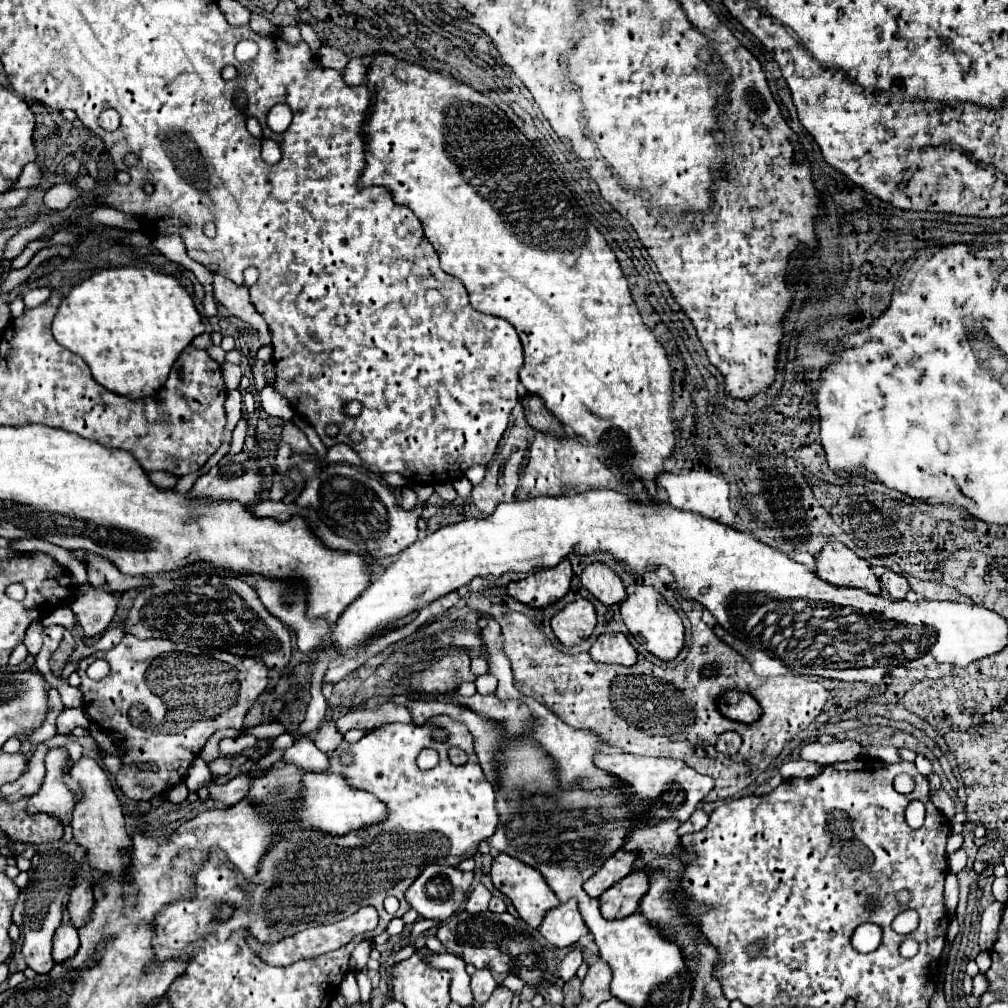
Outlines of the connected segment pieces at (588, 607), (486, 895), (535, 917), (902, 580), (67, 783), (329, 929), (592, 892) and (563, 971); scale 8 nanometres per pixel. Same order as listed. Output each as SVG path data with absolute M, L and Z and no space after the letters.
M579 598L567 604L561 612L557 612L551 620L551 628L561 644L575 646L583 638L589 638L595 628L595 608L589 600Z
M477 884L477 886L473 888L473 892L469 894L469 898L467 898L465 910L467 910L469 914L483 912L483 910L487 910L489 898L491 898L491 892L489 892L489 890L487 890L483 884Z
M499 854L497 858L493 858L491 880L493 880L495 888L501 890L511 900L511 904L515 906L515 910L519 912L519 916L531 928L537 928L541 924L545 912L551 910L551 908L555 908L559 904L559 898L555 896L555 892L549 890L549 884L545 882L543 874L539 874L533 866L527 866L525 862L519 862L517 858L511 858L507 854Z
M889 568L879 576L879 582L889 592L889 596L895 598L895 600L903 600L905 594L909 592L907 578L901 576L901 574L897 574L897 572L893 572L893 570L889 570Z
M53 748L47 758L47 776L41 786L41 790L29 798L27 810L31 814L35 812L47 812L55 814L63 824L71 822L71 812L75 806L75 798L79 798L79 786L69 778L69 774L63 776L63 764L67 760L65 748Z
M363 906L359 908L355 914L347 916L345 920L339 920L339 922L333 922L333 924L319 924L319 926L311 926L303 932L297 932L293 936L287 936L287 938L281 938L279 942L271 942L271 944L261 944L257 938L253 936L247 936L247 944L251 946L251 950L267 964L271 966L289 966L301 958L313 958L313 956L321 956L325 952L331 952L331 950L337 950L341 948L343 944L347 944L351 938L359 936L359 934L367 934L371 930L375 930L377 926L377 910L373 906Z
M619 850L617 854L613 854L611 858L607 858L607 862L589 878L589 882L583 884L583 890L589 896L599 898L609 886L613 886L615 882L619 882L621 878L625 878L633 870L635 858L637 858L635 852Z
M573 950L573 952L569 952L569 954L557 964L555 974L567 982L571 976L575 976L577 968L581 966L581 962L583 962L583 954L581 954L581 950Z

